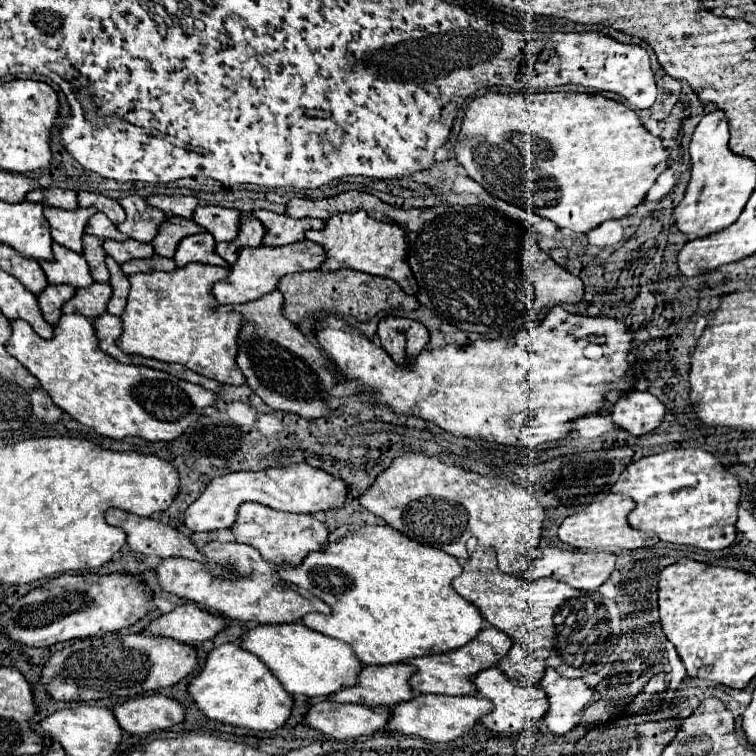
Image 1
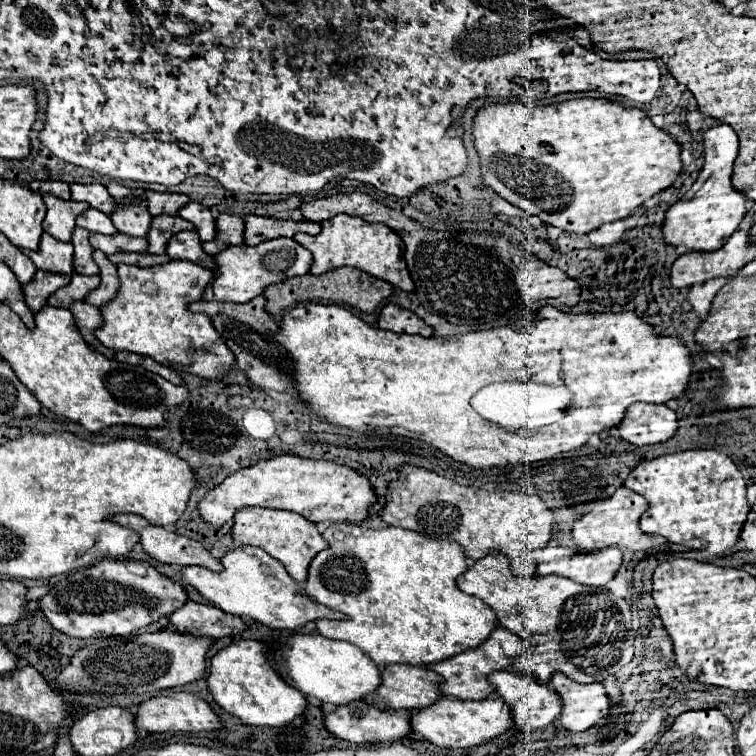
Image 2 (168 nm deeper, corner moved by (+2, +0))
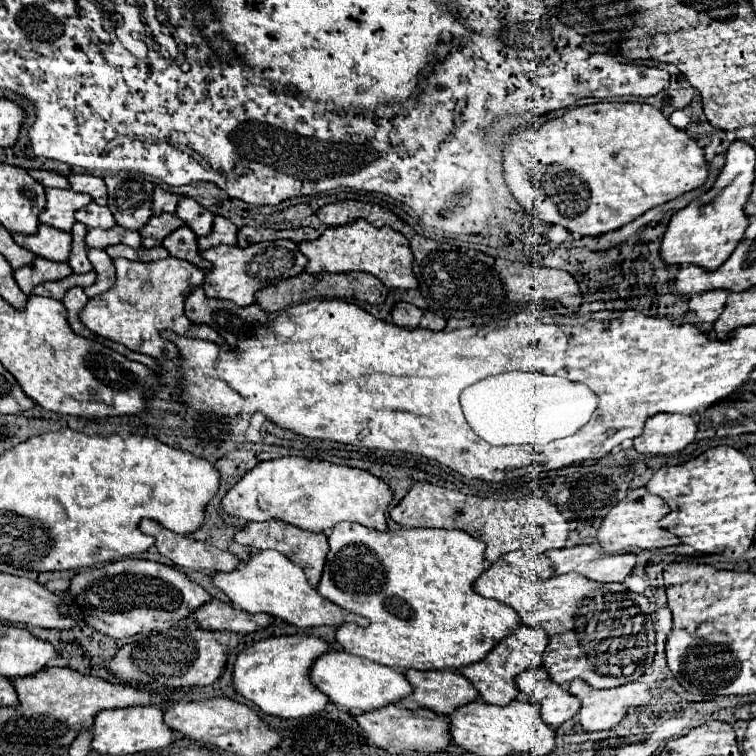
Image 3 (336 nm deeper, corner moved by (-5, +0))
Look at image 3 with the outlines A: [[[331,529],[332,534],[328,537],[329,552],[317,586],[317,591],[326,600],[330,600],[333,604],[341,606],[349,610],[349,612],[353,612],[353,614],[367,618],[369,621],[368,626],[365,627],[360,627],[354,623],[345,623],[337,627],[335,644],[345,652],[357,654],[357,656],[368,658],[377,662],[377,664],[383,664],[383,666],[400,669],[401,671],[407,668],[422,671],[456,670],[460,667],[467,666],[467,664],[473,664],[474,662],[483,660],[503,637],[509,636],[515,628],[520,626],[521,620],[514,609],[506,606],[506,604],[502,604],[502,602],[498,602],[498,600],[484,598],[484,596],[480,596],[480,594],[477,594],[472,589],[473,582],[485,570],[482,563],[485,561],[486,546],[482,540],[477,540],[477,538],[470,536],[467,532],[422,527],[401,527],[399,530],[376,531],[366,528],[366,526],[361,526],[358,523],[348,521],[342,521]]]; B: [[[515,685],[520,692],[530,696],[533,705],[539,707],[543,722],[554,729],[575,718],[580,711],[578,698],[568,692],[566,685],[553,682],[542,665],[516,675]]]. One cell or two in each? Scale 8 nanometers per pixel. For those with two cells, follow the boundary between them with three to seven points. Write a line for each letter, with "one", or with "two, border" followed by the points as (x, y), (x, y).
A: one
B: one

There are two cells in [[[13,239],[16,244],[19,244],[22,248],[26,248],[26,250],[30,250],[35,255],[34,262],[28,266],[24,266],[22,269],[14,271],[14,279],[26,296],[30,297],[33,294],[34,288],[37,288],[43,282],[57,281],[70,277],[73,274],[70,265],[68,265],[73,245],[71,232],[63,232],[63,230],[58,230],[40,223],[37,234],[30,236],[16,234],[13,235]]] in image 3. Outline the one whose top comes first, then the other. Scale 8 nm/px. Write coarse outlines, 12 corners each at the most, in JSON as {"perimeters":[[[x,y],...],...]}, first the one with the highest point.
{"perimeters":[[[40,223],[16,244],[46,261],[68,263],[71,232]],[[35,257],[14,271],[22,292],[30,297],[39,284],[67,278],[68,263]]]}

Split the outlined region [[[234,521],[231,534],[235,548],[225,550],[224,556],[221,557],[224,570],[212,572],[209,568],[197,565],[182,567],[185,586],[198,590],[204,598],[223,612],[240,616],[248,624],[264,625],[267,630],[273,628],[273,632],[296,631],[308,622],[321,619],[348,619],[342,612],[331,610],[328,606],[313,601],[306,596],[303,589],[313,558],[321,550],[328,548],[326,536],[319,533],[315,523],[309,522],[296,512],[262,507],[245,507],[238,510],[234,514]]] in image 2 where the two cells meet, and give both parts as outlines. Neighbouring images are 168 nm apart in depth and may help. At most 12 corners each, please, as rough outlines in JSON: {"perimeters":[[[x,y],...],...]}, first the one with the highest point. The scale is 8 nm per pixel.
{"perimeters":[[[245,507],[234,514],[235,546],[256,546],[305,585],[328,548],[296,512]],[[235,546],[221,572],[181,568],[185,586],[273,632],[348,619],[306,596],[262,548]]]}

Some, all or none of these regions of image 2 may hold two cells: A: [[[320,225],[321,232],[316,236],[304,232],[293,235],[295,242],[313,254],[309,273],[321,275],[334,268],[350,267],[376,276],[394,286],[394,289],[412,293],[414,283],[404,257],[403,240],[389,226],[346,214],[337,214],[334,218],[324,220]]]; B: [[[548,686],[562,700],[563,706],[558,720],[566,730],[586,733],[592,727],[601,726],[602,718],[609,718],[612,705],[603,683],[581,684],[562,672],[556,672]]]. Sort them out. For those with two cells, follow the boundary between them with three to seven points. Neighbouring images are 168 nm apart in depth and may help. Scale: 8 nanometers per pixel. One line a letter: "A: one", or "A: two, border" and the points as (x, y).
A: one
B: one

